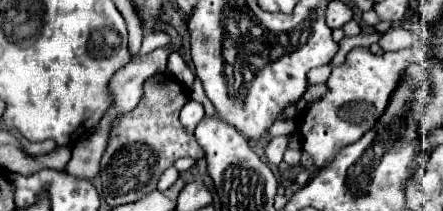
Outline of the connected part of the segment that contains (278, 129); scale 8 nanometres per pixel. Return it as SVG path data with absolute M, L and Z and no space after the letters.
M285 118L285 120L277 120L271 130L269 130L269 136L281 136L288 135L295 132L295 120L293 118Z

